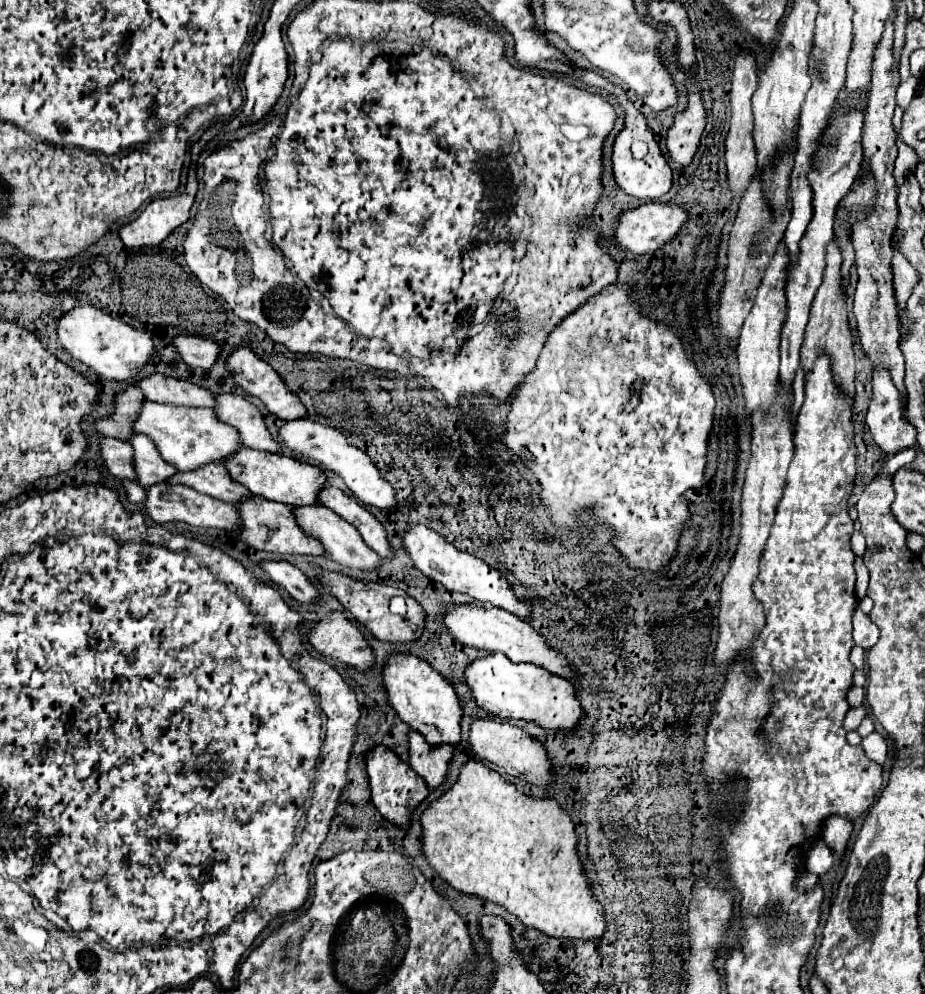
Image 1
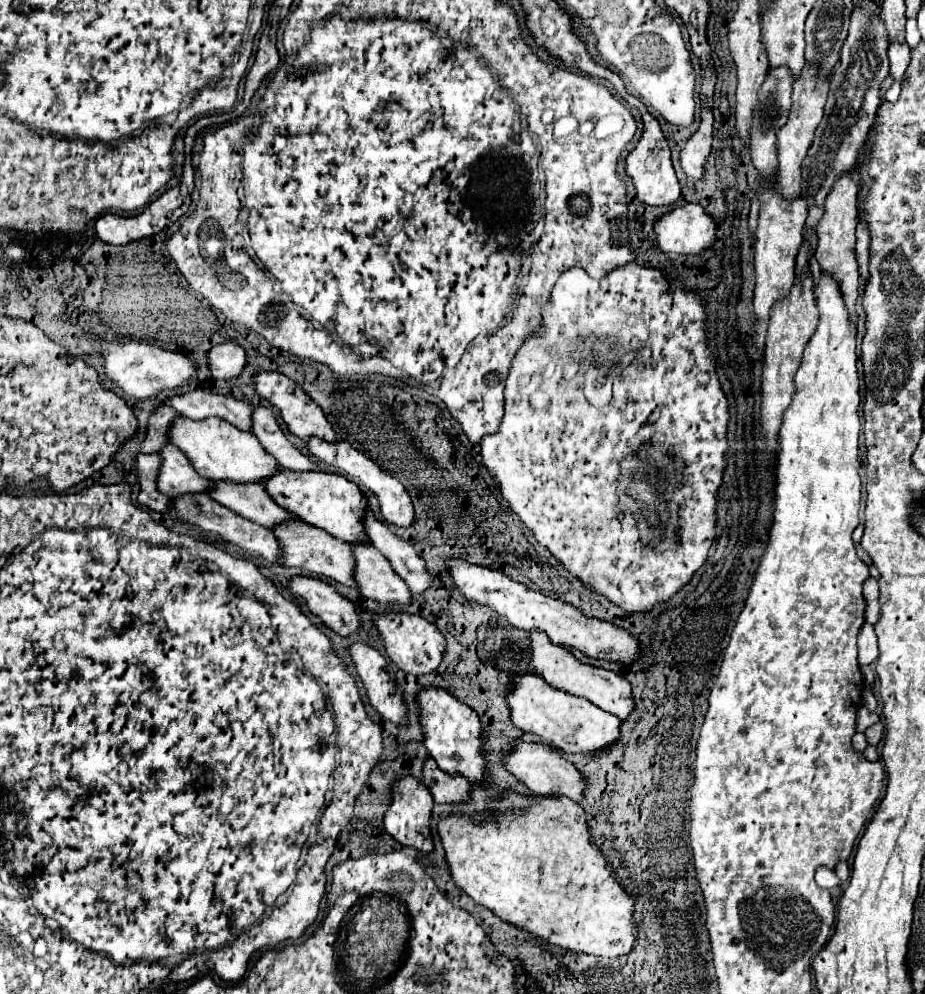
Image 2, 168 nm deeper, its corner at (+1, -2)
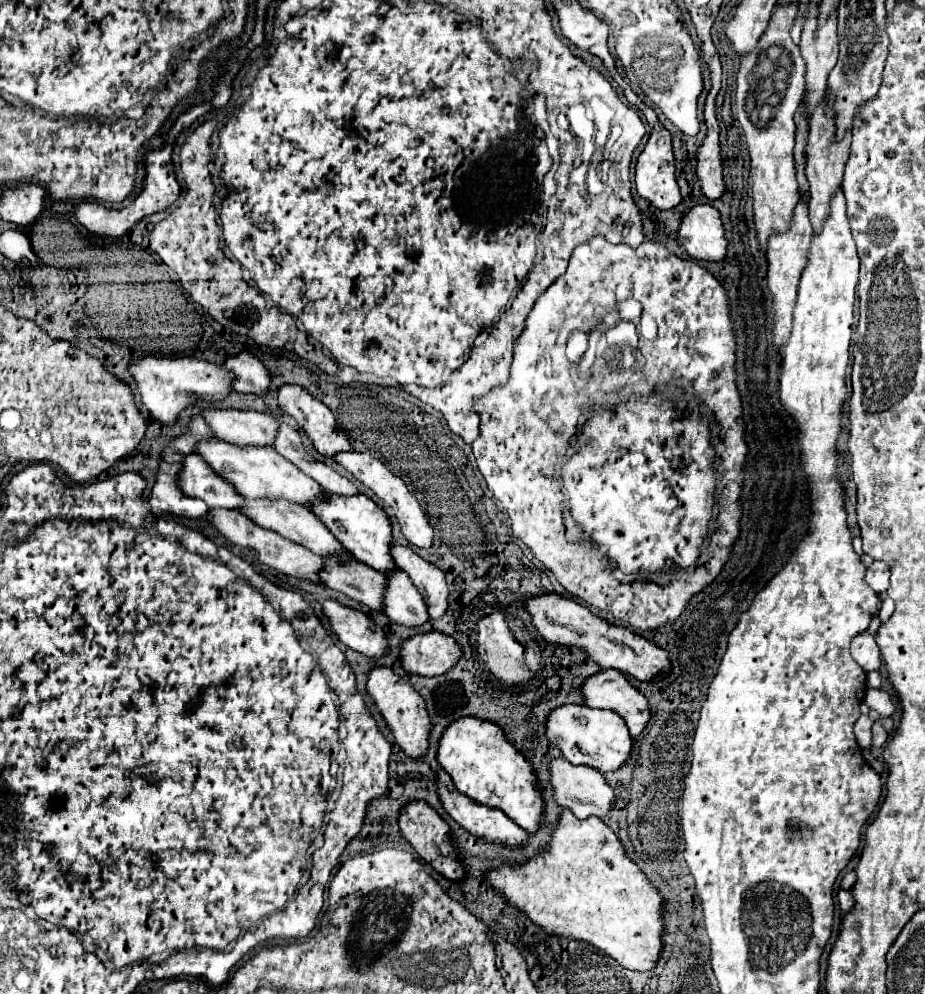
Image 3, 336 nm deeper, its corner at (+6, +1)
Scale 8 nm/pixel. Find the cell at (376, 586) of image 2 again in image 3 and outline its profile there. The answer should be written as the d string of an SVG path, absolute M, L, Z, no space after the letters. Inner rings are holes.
M394 570L394 574L388 574L386 584L386 598L384 598L384 612L386 616L402 624L406 628L422 626L430 620L426 602L418 588L410 582L410 578L402 570Z

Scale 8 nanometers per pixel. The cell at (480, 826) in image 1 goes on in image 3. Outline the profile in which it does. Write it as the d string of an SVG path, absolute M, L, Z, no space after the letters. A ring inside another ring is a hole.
M564 810L560 826L556 828L550 850L528 860L522 866L500 866L488 874L488 882L510 904L518 906L532 922L536 922L548 934L568 936L580 942L588 942L628 970L648 972L654 970L662 952L664 934L664 898L660 890L646 878L646 874L626 856L626 850L618 836L596 816L578 820L570 810Z

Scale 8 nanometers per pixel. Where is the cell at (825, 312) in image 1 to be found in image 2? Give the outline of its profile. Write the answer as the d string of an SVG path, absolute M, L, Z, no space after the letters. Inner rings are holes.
M841 177L835 183L835 189L831 189L831 193L827 195L825 201L825 215L823 221L819 221L819 229L817 229L817 237L819 237L819 245L815 251L815 259L821 265L821 271L829 273L839 289L841 295L845 299L845 305L851 313L851 323L855 323L857 315L855 315L855 301L857 301L857 291L859 291L859 273L857 273L857 259L855 259L855 225L857 225L857 187L851 181L851 177Z

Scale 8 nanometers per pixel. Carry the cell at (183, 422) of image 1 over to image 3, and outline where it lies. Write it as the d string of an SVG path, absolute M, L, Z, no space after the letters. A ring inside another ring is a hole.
M218 438L200 442L198 454L210 462L212 470L218 470L222 478L226 478L244 498L268 498L268 500L288 500L294 504L310 506L316 500L324 500L326 494L320 488L318 482L314 482L310 476L306 476L302 470L298 470L292 462L288 462L284 456L280 456L274 448L252 448L246 446L242 450L240 446L230 446L228 442L222 442Z

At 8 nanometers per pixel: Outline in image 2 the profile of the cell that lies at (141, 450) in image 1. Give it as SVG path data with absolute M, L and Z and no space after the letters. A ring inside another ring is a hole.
M167 443L159 453L161 465L157 473L157 489L163 495L177 497L183 493L203 493L209 487L209 481L199 477L195 469L191 469L191 463L187 463L187 457L181 449L175 449L175 445Z

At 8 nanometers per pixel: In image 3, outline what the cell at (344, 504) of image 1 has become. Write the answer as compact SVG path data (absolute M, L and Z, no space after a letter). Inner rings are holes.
M392 546L392 554L396 560L396 566L408 574L412 584L424 594L424 600L428 604L428 612L432 618L444 616L448 610L448 586L444 580L444 572L436 568L434 564L420 558L412 548L406 546Z

